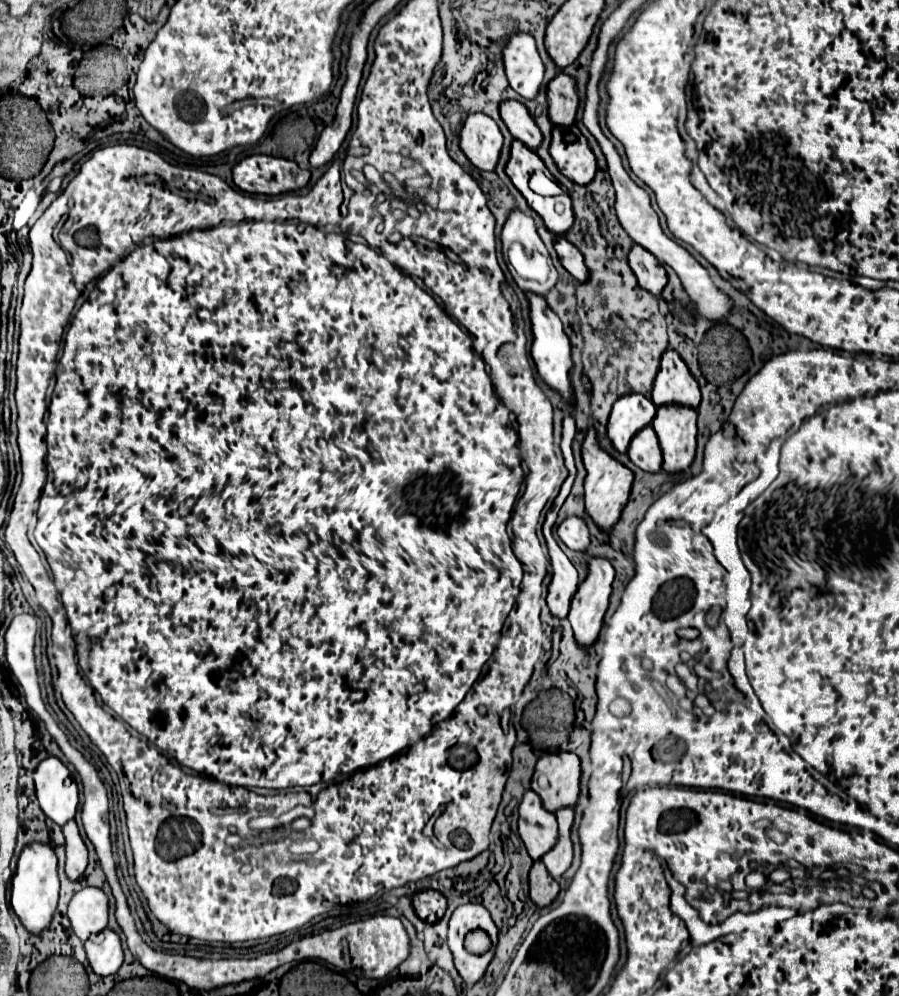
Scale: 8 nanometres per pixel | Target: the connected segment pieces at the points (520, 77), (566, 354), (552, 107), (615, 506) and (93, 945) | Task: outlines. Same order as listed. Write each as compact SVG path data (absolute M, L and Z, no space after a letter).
M518 32L508 38L502 50L502 64L508 84L522 98L536 98L544 78L544 64L530 34Z
M526 292L528 304L530 304L530 320L532 320L532 348L530 354L536 362L538 374L542 376L542 380L554 388L564 400L572 400L572 386L570 386L570 370L572 370L572 358L570 358L570 342L568 336L562 330L562 322L560 318L548 308L544 296L540 294L532 294Z
M560 72L554 80L550 80L546 88L546 98L548 98L548 118L552 126L564 128L566 130L566 140L570 142L570 128L574 124L576 108L578 108L578 94L576 94L576 84L570 76Z
M588 426L588 432L586 432L584 442L582 442L582 462L584 462L584 468L588 472L584 478L586 512L594 518L594 522L602 530L608 530L618 522L620 510L624 510L624 506L628 502L634 474L626 466L622 466L618 460L614 460L606 450L600 448L600 442L596 438L596 430L592 426Z
M110 928L88 938L84 942L84 950L86 950L88 964L98 976L116 974L118 968L122 966L122 960L124 960L122 944L120 944L120 938Z

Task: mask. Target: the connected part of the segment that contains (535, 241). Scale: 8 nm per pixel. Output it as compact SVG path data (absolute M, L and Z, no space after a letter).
M518 208L510 210L508 220L502 228L502 250L508 252L508 246L512 242L520 242L528 252L532 252L532 248L538 248L538 252L544 252L544 244L536 232L534 220Z

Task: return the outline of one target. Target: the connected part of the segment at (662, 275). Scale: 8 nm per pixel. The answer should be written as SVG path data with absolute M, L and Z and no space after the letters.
M634 244L630 254L628 254L628 264L634 272L634 276L638 278L638 284L652 292L654 296L660 296L660 292L664 290L668 278L666 278L666 270L664 266L642 246Z

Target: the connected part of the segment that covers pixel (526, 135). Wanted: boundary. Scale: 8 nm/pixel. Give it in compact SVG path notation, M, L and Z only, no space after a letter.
M518 100L500 102L500 118L504 120L510 134L516 140L528 144L532 150L542 142L542 134L538 126L532 122L532 116L528 114L526 106L520 104Z

